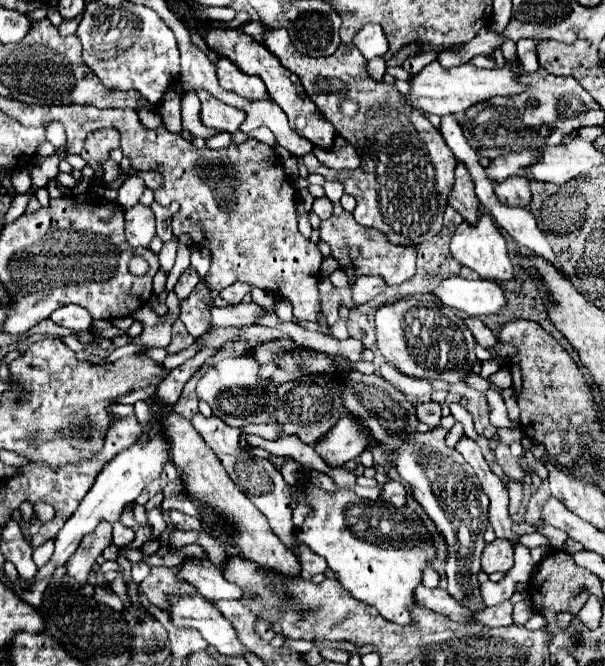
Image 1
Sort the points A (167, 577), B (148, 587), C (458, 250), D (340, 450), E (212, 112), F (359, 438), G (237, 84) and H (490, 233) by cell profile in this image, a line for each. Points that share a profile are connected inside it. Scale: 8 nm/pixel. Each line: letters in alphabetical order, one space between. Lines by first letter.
A B
C H
D F
E
G

